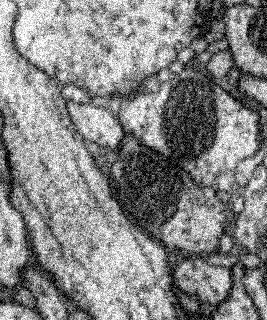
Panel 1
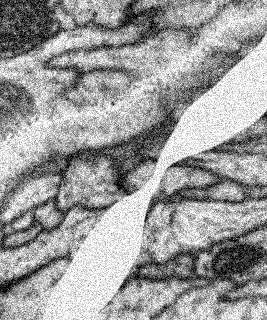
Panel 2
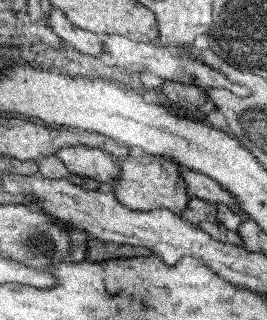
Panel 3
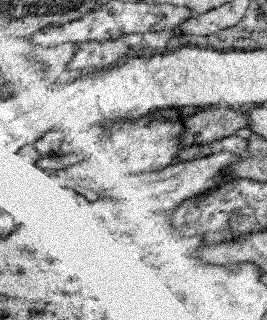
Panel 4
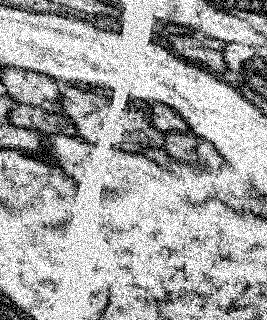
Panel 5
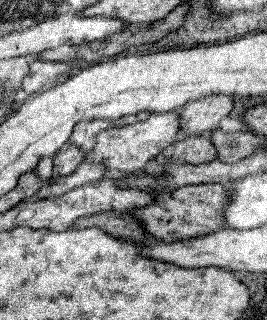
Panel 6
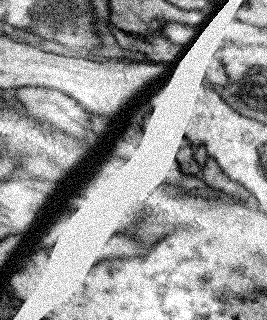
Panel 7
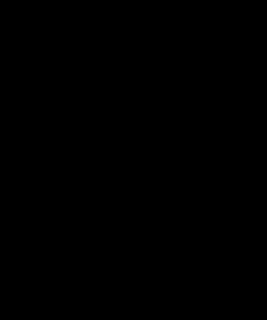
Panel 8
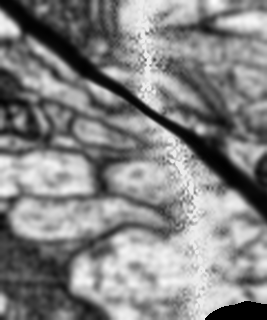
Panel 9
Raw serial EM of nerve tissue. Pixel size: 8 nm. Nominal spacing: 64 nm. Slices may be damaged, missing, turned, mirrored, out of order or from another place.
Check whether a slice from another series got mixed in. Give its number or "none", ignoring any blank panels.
1

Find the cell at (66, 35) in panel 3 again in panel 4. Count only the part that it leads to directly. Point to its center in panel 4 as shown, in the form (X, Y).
(211, 21)

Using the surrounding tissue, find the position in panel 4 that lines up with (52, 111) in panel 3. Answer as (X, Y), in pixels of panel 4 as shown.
(241, 90)

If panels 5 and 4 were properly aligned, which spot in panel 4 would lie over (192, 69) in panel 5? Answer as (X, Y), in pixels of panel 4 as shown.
(87, 78)

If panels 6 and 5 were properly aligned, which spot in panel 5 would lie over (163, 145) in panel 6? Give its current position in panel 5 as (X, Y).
(70, 116)

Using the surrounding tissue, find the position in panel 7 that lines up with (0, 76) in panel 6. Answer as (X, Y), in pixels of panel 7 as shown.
(237, 62)

